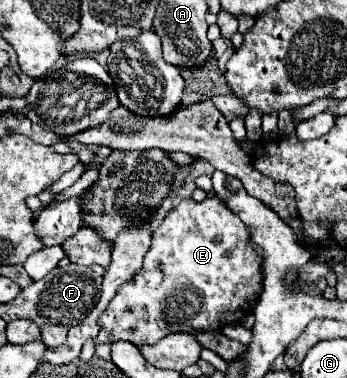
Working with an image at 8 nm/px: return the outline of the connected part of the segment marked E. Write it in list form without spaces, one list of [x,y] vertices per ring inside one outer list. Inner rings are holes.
[[[209,195],[201,203],[183,199],[167,213],[159,229],[153,233],[153,241],[145,253],[141,271],[129,283],[123,283],[117,295],[109,301],[107,309],[101,313],[101,331],[97,339],[93,339],[93,345],[129,341],[135,347],[143,347],[155,345],[159,339],[171,333],[193,335],[203,331],[221,331],[225,325],[241,323],[243,317],[253,313],[253,307],[263,291],[261,267],[261,253],[255,251],[247,227],[215,195]]]

